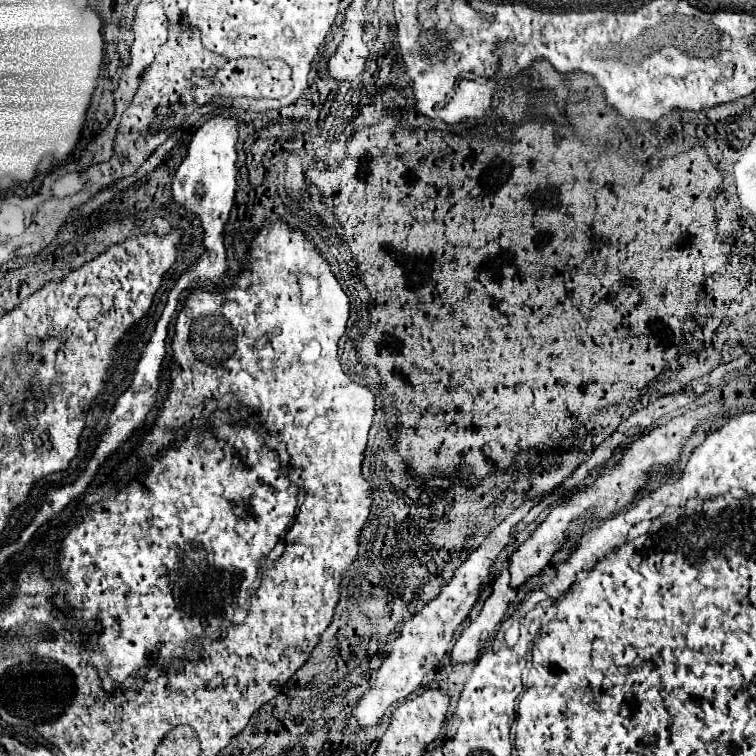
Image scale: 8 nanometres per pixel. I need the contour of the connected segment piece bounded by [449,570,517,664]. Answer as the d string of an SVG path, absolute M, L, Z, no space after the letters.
M503 570L499 578L493 584L491 596L485 600L479 616L463 630L463 634L457 638L453 650L451 650L451 664L469 664L479 658L479 654L485 650L489 640L499 630L499 624L513 602L517 594L517 588L509 586L509 572Z

